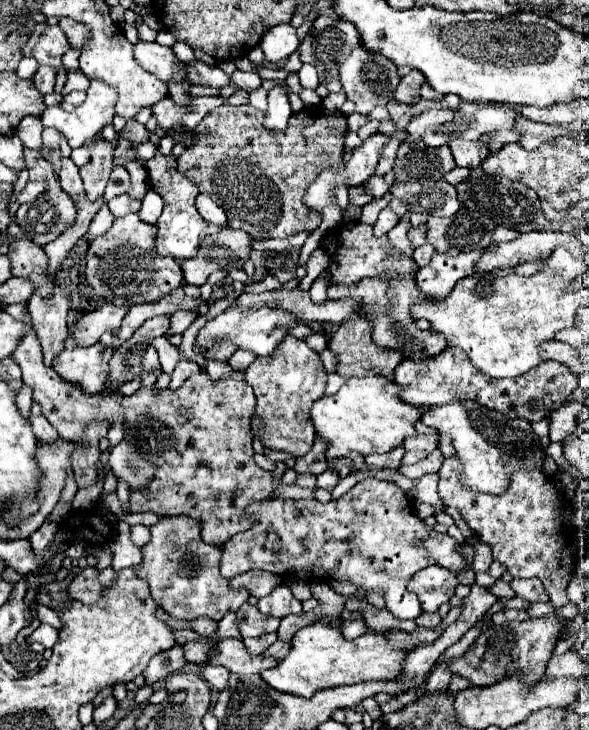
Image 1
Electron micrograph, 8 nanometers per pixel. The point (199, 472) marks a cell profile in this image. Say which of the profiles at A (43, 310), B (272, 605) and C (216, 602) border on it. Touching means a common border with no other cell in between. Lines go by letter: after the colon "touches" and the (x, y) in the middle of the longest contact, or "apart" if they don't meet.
A: touches (38, 340)
B: apart
C: touches (201, 527)

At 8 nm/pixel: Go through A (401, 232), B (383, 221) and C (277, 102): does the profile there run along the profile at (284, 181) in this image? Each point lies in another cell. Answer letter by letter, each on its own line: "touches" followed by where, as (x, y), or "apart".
A: apart
B: apart
C: touches (275, 129)

